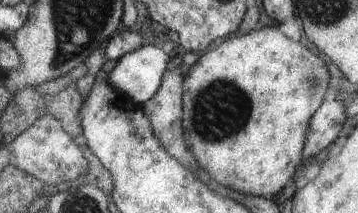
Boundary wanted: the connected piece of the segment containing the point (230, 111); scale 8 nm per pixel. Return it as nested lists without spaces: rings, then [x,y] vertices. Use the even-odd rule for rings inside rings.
[[[262,27],[239,37],[230,37],[204,53],[184,81],[183,129],[190,151],[214,181],[237,192],[271,196],[294,175],[302,159],[311,117],[323,105],[330,75],[310,49],[284,37],[276,27]],[[220,79],[222,79],[222,135],[220,135]]]

